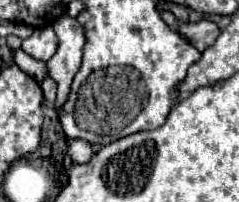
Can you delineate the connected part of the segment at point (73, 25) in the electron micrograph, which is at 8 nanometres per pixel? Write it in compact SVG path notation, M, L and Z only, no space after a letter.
M60 17L54 23L54 33L58 37L58 51L54 57L46 63L46 77L54 79L58 93L56 93L56 111L62 109L62 105L68 99L72 79L76 71L80 69L82 61L82 47L84 47L84 37L82 37L82 25L74 17Z

